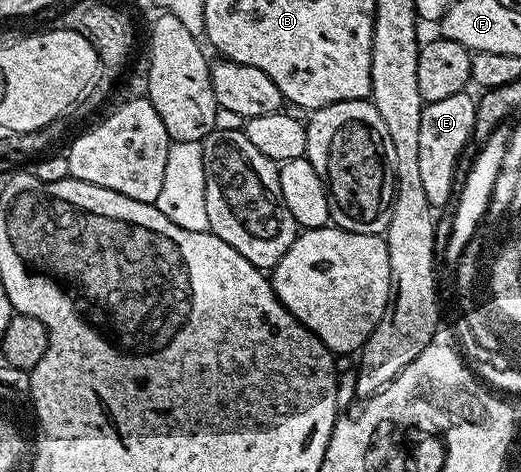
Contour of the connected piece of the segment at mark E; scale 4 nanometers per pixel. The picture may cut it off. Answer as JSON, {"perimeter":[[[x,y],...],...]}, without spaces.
{"perimeter":[[[468,90],[443,97],[443,101],[425,103],[419,121],[419,174],[427,201],[435,209],[450,206],[455,195],[453,178],[457,175],[457,162],[465,151],[465,146],[473,139],[473,126],[477,116],[477,99],[469,96]]]}

